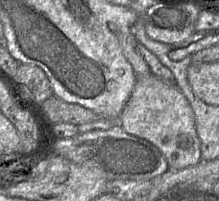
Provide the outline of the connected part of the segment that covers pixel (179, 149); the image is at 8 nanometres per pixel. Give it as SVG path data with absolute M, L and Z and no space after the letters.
M152 73L137 76L132 93L118 118L118 124L126 133L156 146L167 160L169 169L184 169L202 160L194 112L187 98L176 84L169 85Z

